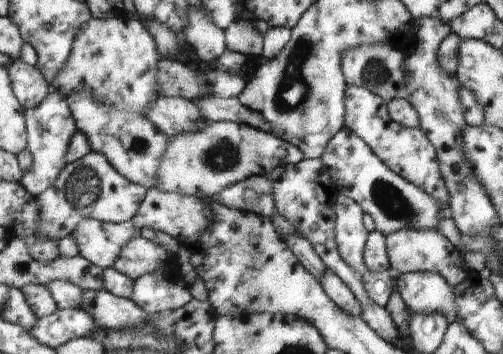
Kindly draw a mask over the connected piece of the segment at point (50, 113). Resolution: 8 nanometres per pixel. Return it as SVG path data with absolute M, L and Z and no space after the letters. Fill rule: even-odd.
M51 90L51 94L43 100L38 107L31 108L25 112L25 124L27 129L27 148L30 151L33 163L31 169L23 174L20 182L26 190L35 197L54 182L54 179L63 169L64 155L71 136L76 132L75 122L66 102L66 97Z

